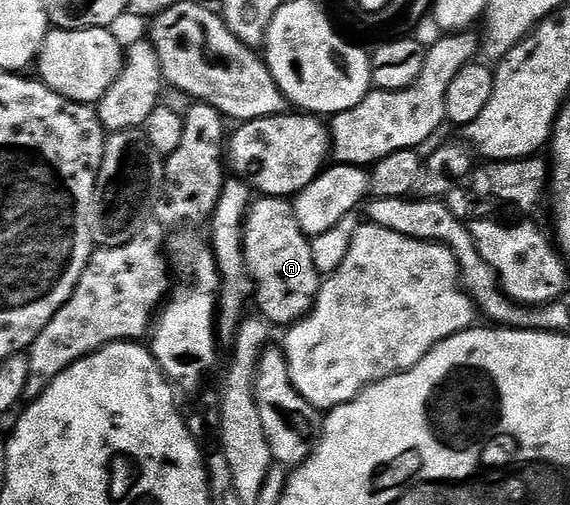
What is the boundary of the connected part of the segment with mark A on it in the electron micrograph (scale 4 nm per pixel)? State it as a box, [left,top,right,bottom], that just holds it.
[244,197,322,329]

